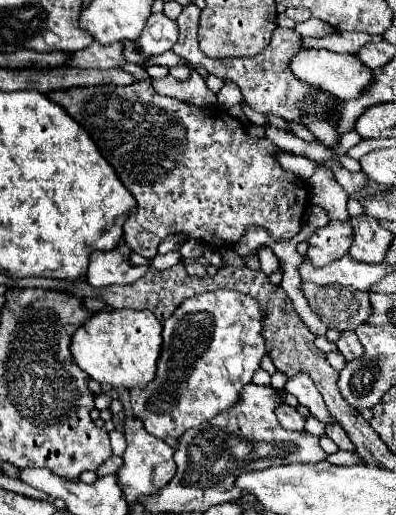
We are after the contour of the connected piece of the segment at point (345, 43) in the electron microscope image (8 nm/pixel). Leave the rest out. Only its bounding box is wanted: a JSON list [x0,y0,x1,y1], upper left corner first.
[301,32,376,54]

